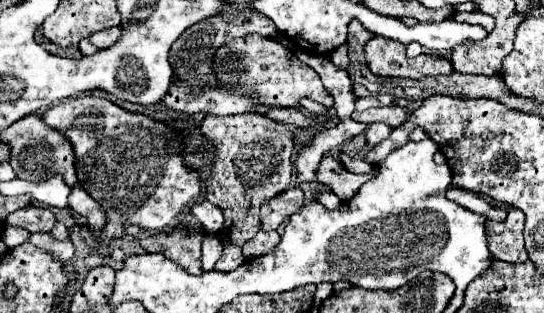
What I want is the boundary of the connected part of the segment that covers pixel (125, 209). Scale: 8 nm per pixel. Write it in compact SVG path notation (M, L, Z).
M73 97L73 99L65 99L63 103L59 103L59 105L51 107L51 109L47 109L47 111L41 115L41 119L43 119L51 129L61 131L61 133L69 139L69 143L73 145L77 181L79 181L79 185L101 205L101 209L105 209L107 225L105 225L105 229L103 229L103 235L105 235L107 239L111 239L111 241L125 237L125 225L137 225L137 227L143 229L143 231L163 231L163 229L167 229L167 227L171 227L171 225L175 223L175 217L177 217L185 207L189 207L193 201L197 201L199 195L201 195L201 191L199 191L199 175L197 175L195 171L187 169L185 163L183 163L183 157L181 157L181 137L177 137L177 135L167 135L167 129L169 129L169 127L167 127L165 123L151 121L151 119L145 117L145 115L129 113L129 111L117 107L115 103L111 103L111 101L103 99L103 97Z

